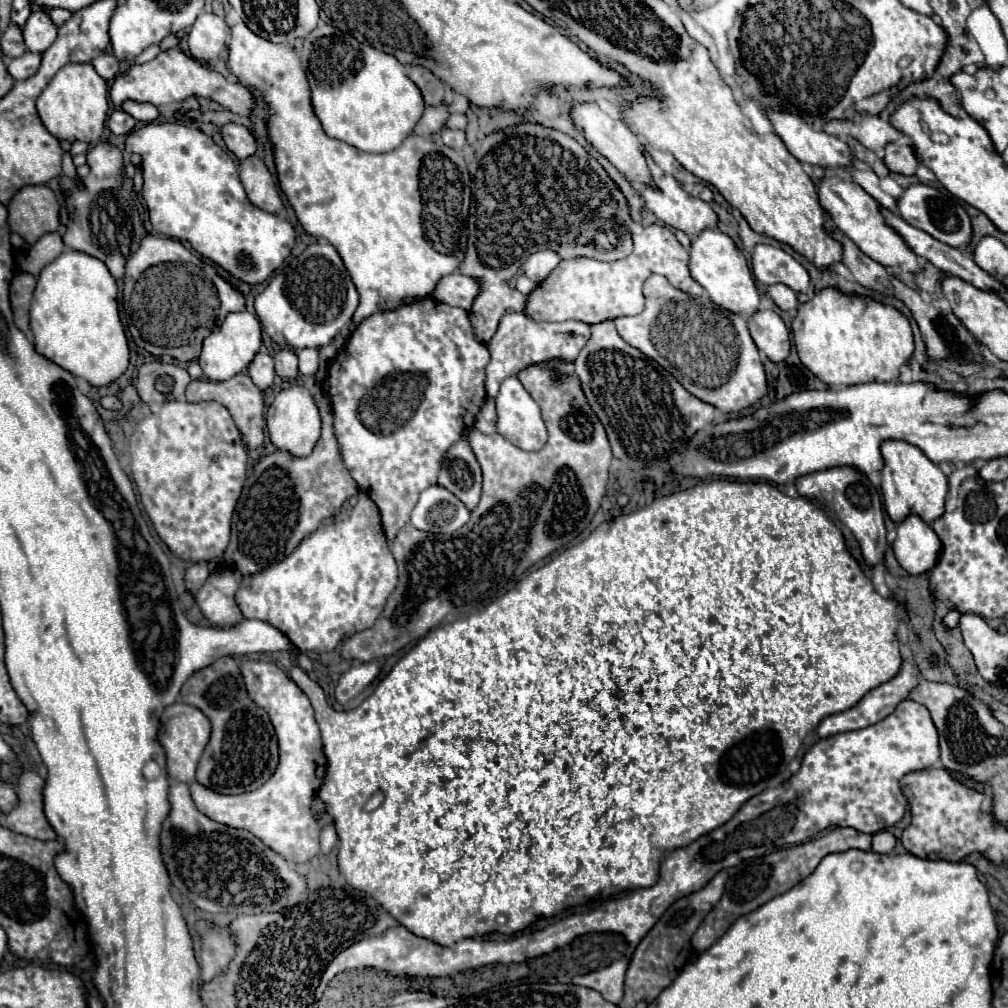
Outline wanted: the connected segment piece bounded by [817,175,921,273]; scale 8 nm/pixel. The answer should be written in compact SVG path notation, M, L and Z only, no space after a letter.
M835 175L835 177L823 177L819 187L819 203L823 207L823 211L831 217L833 225L845 233L849 239L853 239L853 243L869 257L873 257L877 263L881 265L895 265L901 267L907 273L917 273L921 271L921 267L917 265L917 255L905 245L905 241L901 241L901 237L897 237L897 233L893 233L893 229L889 229L883 221L881 221L881 213L879 213L879 203L865 193L857 183L853 181L845 181L843 177Z

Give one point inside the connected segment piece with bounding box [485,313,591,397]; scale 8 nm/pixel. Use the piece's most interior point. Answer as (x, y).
(520, 342)

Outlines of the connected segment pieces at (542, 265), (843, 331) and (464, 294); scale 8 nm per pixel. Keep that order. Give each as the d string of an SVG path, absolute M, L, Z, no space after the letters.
M535 251L529 255L529 259L525 261L523 269L525 269L525 275L533 281L533 283L541 283L557 265L559 265L561 257L555 253L555 251Z
M825 287L811 301L799 303L797 317L791 323L793 341L801 363L827 385L859 385L871 381L893 381L899 367L913 355L913 333L909 319L893 305L871 301L859 293L843 293L835 287Z
M451 273L451 275L439 279L439 283L435 285L431 295L447 305L469 309L473 299L477 297L477 281L473 277L465 277L461 273Z

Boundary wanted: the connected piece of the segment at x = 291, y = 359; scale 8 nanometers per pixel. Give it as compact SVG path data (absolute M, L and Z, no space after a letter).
M281 349L275 355L275 373L283 379L295 379L299 369L297 369L297 355L291 349Z

